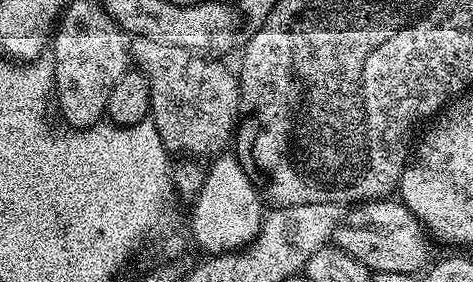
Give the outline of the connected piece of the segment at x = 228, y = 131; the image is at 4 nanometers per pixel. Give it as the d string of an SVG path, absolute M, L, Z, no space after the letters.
M131 36L129 40L129 60L138 71L145 74L145 78L149 78L149 86L151 87L151 115L150 119L155 125L155 129L161 134L161 142L167 147L168 153L175 154L180 152L180 157L183 158L203 158L199 156L207 156L206 158L214 158L224 151L223 148L232 143L233 137L237 131L237 125L241 115L239 107L239 99L241 97L239 90L239 77L234 71L230 72L225 65L222 64L222 59L212 58L207 54L200 54L185 46L173 46L170 42L161 42L157 38L145 38L144 36Z

